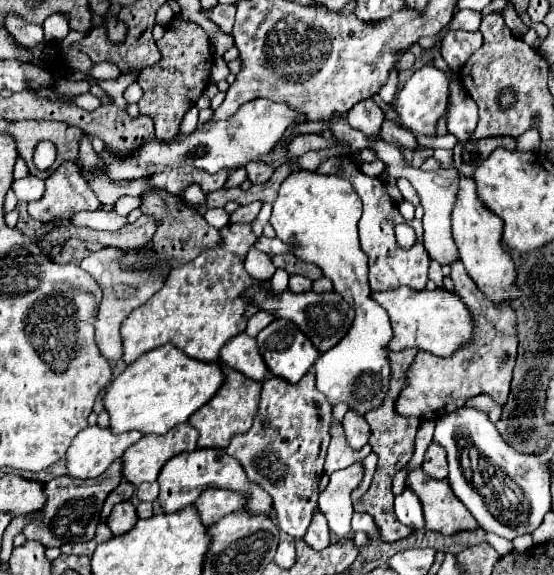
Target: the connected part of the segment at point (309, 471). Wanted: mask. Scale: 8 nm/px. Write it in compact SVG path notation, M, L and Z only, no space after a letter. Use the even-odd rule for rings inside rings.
M312 371L296 385L268 377L262 385L260 405L252 427L246 433L232 435L230 445L224 447L226 455L240 461L248 479L272 495L280 529L298 541L304 539L312 517L318 511L318 479L324 475L330 419L332 405L316 389Z

